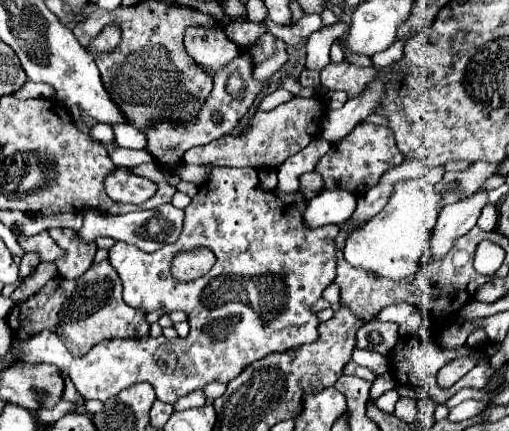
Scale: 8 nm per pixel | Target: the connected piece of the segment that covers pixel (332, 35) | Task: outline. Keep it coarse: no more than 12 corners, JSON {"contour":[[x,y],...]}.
{"contour":[[347,24],[321,28],[307,42],[307,68],[323,70]]}

